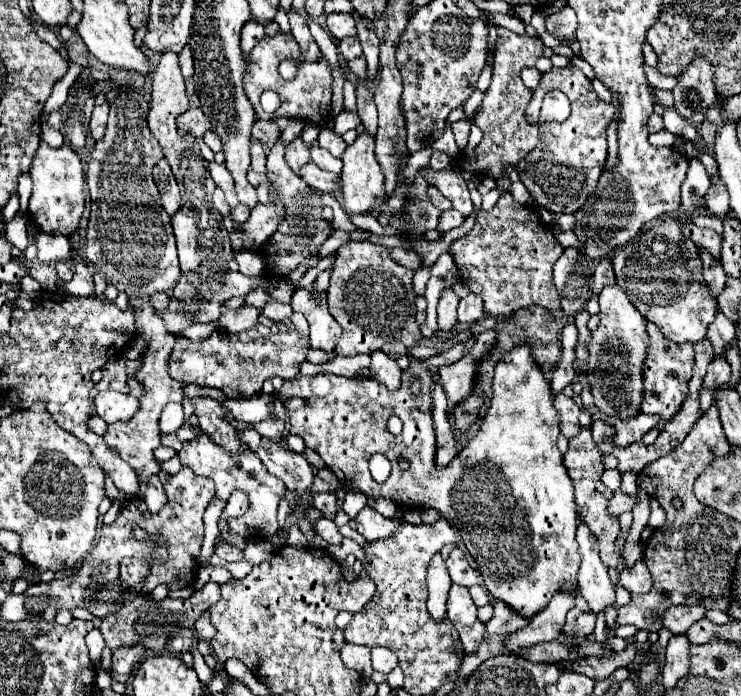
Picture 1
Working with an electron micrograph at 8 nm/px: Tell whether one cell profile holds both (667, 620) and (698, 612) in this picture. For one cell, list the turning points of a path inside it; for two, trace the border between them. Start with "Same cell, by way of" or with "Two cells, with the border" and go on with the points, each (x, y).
Same cell, by way of (673, 624)

